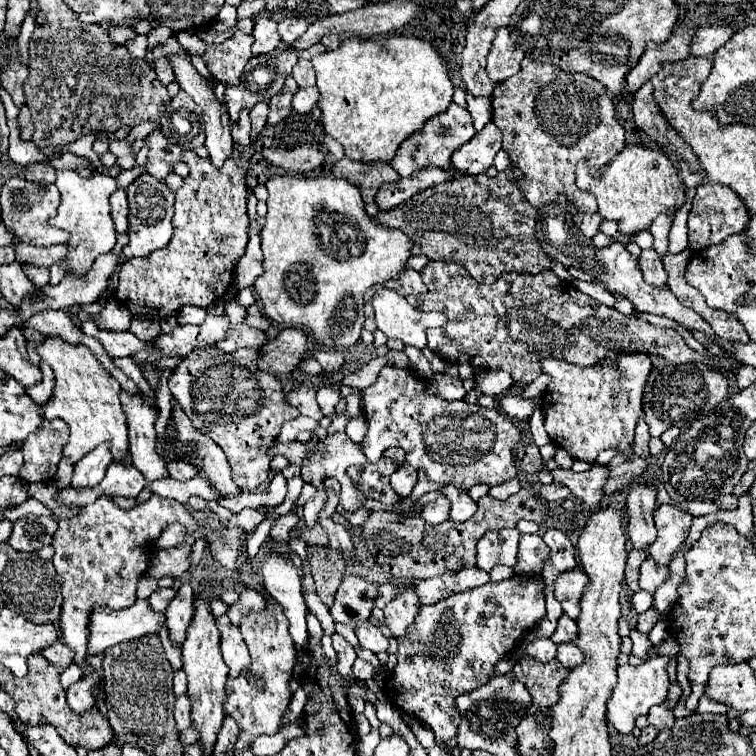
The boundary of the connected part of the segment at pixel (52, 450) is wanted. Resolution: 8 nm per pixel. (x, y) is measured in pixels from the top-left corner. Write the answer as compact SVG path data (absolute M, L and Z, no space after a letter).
M43 421L43 427L39 427L39 431L21 447L25 463L19 471L19 477L27 483L51 481L57 473L61 449L67 443L67 437L69 427L63 421Z

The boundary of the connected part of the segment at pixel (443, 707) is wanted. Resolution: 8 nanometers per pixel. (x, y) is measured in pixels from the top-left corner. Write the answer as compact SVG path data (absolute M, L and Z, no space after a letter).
M513 575L511 579L505 579L505 581L499 581L499 583L493 583L493 581L491 581L491 583L487 583L487 585L475 587L475 589L471 589L471 591L455 593L455 595L451 595L451 597L447 597L447 599L441 599L439 603L423 605L423 607L419 609L419 615L415 617L413 625L407 629L407 635L401 637L401 639L397 639L397 641L399 641L399 649L397 649L397 667L395 667L395 671L391 673L391 677L389 677L389 687L387 687L387 691L385 691L389 703L391 703L391 693L393 693L393 703L395 703L395 707L401 707L407 715L417 717L417 719L421 719L425 725L429 725L431 731L435 733L435 743L439 743L441 749L449 749L447 741L449 741L451 737L455 737L457 727L459 727L459 721L461 721L459 709L455 707L455 699L457 699L461 693L465 693L465 691L473 691L473 689L481 687L483 683L487 683L489 677L493 675L495 665L497 665L497 663L499 663L499 661L501 661L501 659L513 649L513 643L517 643L517 641L519 641L529 629L533 629L533 625L535 625L543 615L545 615L543 579L541 579L541 577L527 577L527 575Z

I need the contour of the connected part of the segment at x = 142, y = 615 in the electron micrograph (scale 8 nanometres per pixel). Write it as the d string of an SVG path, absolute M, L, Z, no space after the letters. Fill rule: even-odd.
M137 601L127 609L93 607L89 619L87 655L101 655L117 643L157 633L159 625L165 625L165 615L155 613L149 607L149 601Z

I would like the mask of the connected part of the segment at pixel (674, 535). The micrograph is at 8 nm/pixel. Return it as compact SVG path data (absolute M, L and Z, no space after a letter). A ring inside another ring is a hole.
M661 505L655 511L655 529L657 539L647 547L651 559L659 565L669 565L671 555L679 551L683 541L687 539L693 515L679 509L677 505Z

